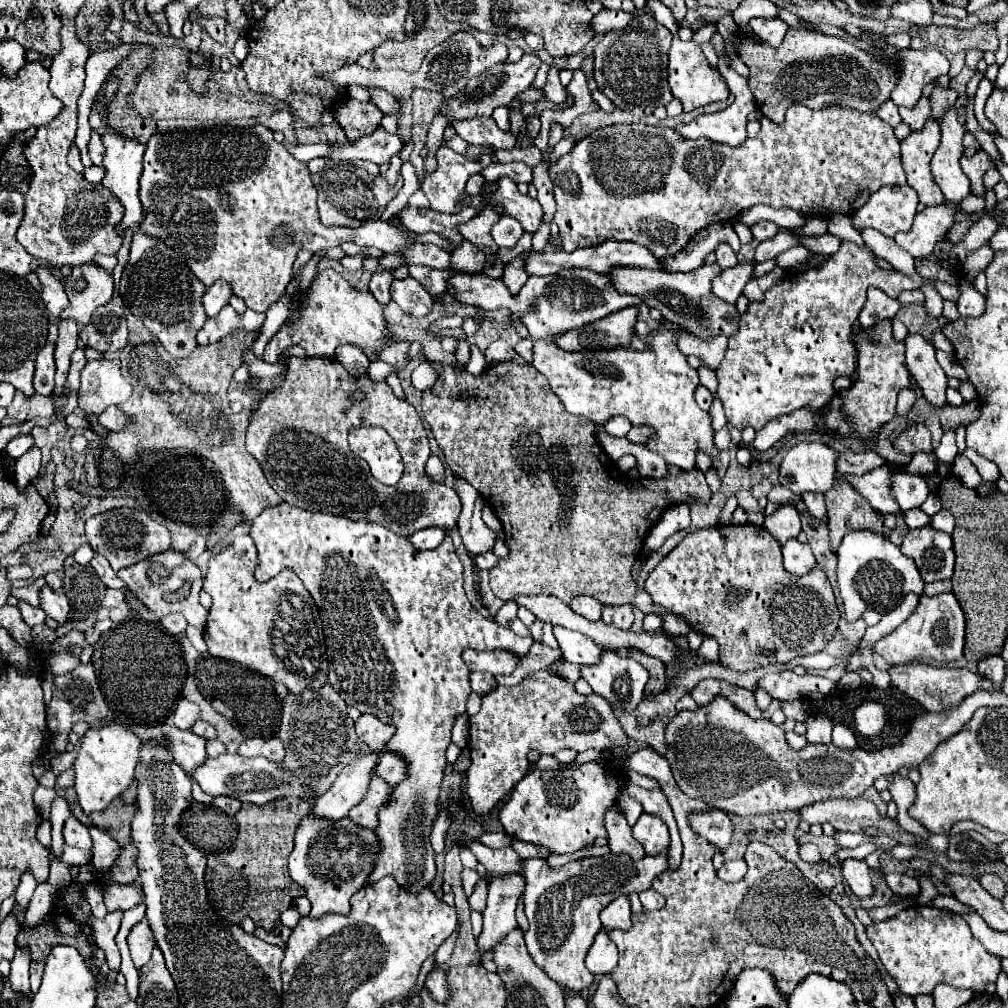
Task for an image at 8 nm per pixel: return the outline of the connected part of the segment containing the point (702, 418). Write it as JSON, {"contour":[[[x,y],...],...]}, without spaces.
{"contour":[[[663,321],[661,331],[653,333],[649,345],[637,337],[629,349],[567,352],[545,341],[535,341],[532,365],[547,377],[551,390],[569,413],[587,417],[595,423],[605,423],[613,415],[623,415],[629,417],[633,425],[653,427],[657,435],[647,447],[659,453],[669,465],[693,469],[699,449],[709,457],[719,453],[713,445],[711,417],[697,407],[693,397],[693,389],[699,385],[697,371],[687,365],[685,355],[679,353]]]}

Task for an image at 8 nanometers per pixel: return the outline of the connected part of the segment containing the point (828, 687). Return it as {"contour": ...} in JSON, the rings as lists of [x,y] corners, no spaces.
{"contour":[[[783,671],[783,673],[767,673],[763,679],[757,681],[757,689],[765,689],[773,699],[779,701],[795,701],[811,691],[817,693],[829,693],[837,687],[835,681],[815,677],[815,675],[795,675],[793,671]]]}

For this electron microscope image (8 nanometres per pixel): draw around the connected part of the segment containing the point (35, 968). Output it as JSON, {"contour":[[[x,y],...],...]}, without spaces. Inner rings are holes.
{"contour":[[[37,961],[31,963],[31,991],[33,991],[33,993],[37,993],[39,985],[41,985],[43,969],[45,969],[45,963],[37,963]]]}

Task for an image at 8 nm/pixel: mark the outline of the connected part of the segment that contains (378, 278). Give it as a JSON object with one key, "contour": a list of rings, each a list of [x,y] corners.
{"contour":[[[387,269],[387,271],[381,271],[381,273],[373,273],[373,277],[371,277],[371,287],[369,287],[369,291],[373,293],[373,297],[381,303],[381,305],[385,305],[385,303],[389,303],[389,287],[391,287],[391,283],[393,283],[393,269]]]}

